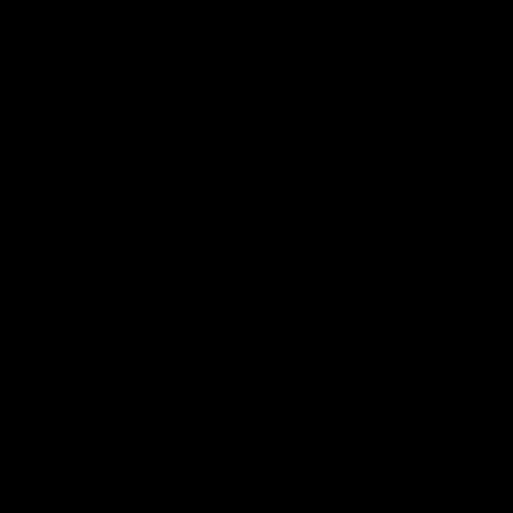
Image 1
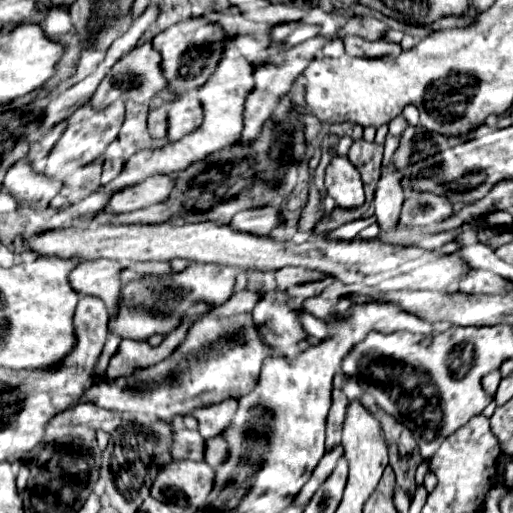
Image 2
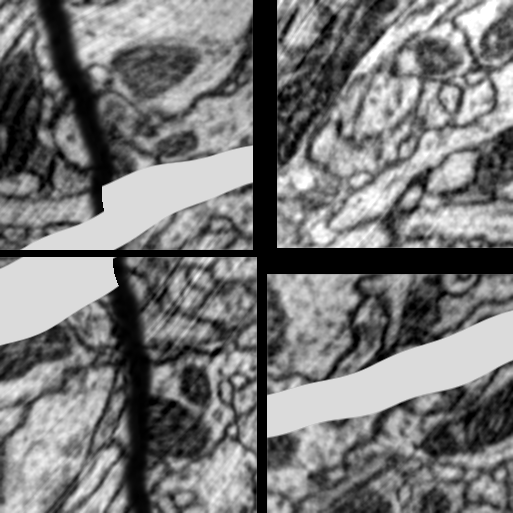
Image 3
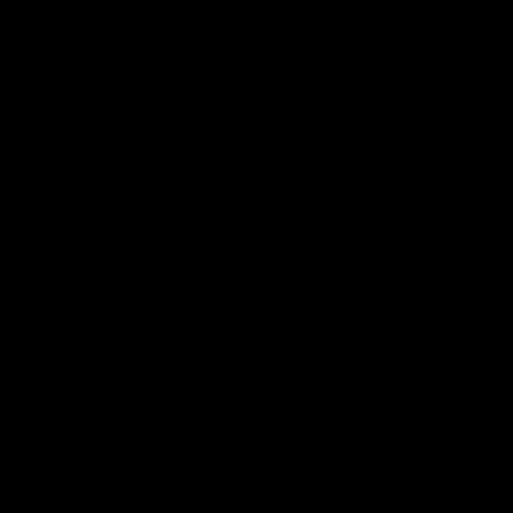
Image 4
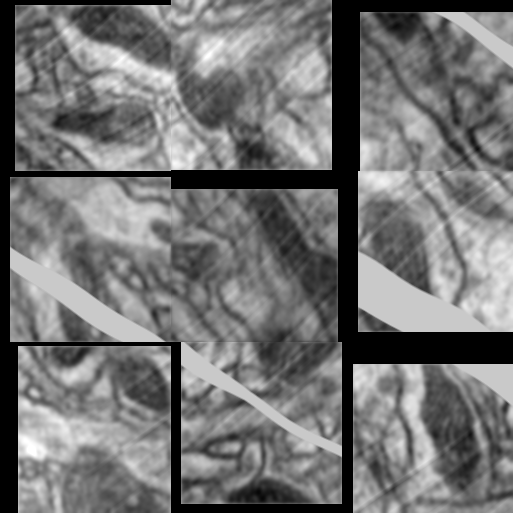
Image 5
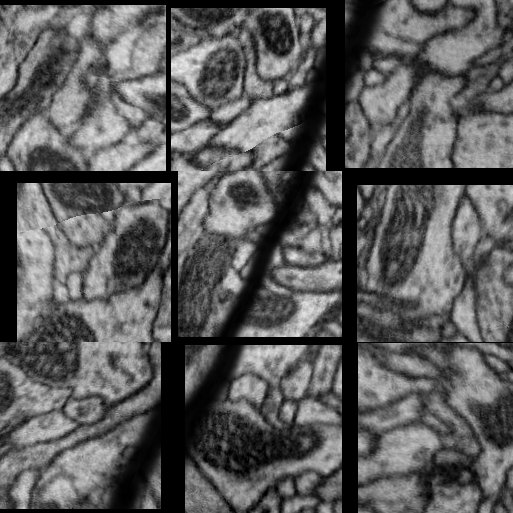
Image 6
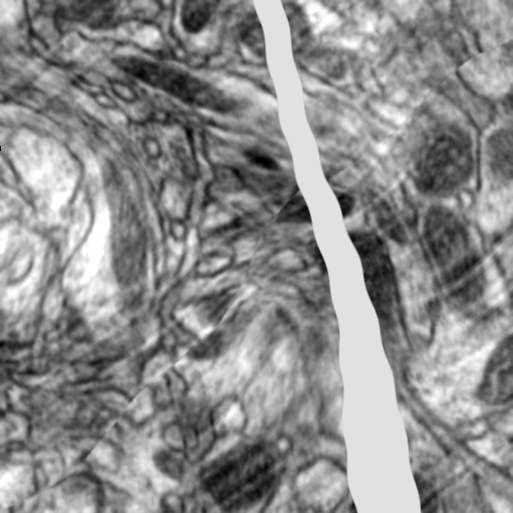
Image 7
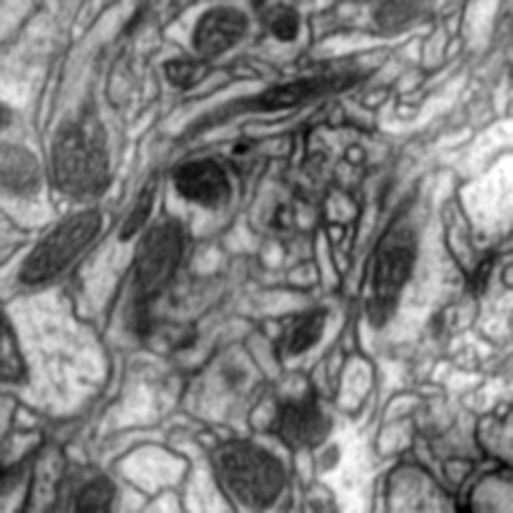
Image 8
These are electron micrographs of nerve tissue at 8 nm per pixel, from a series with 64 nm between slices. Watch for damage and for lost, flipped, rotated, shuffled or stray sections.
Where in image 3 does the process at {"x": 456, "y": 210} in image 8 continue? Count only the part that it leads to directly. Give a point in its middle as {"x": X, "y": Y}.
{"x": 188, "y": 300}

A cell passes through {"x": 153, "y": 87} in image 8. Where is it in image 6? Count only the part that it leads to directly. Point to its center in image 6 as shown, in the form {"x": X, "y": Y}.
{"x": 149, "y": 134}

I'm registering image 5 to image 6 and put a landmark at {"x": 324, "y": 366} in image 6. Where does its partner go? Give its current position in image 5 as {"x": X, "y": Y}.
{"x": 45, "y": 60}

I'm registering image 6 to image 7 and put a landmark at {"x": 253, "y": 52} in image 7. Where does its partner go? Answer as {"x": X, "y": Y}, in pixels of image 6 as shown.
{"x": 231, "y": 87}

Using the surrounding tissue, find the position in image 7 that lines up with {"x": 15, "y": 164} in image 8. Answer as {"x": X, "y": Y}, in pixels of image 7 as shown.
{"x": 508, "y": 147}

